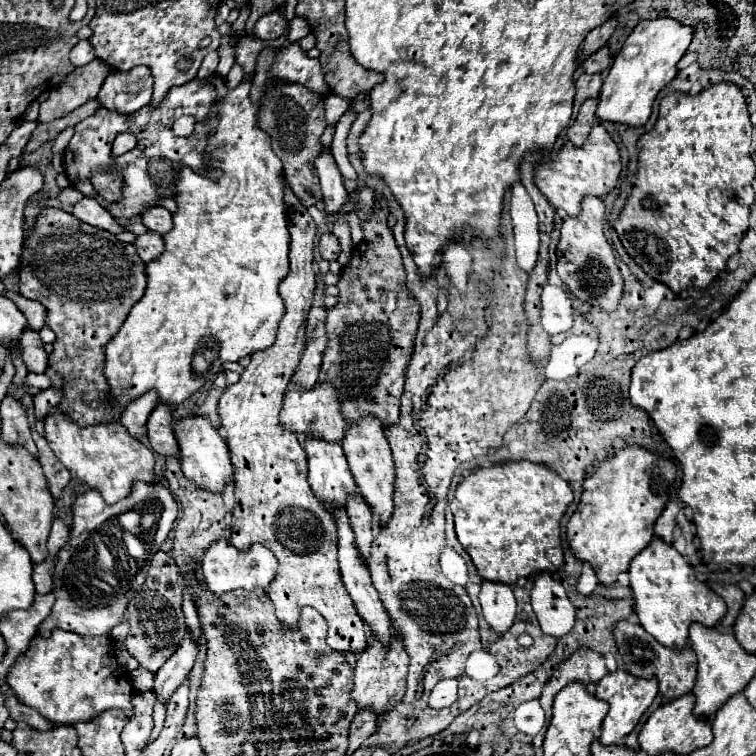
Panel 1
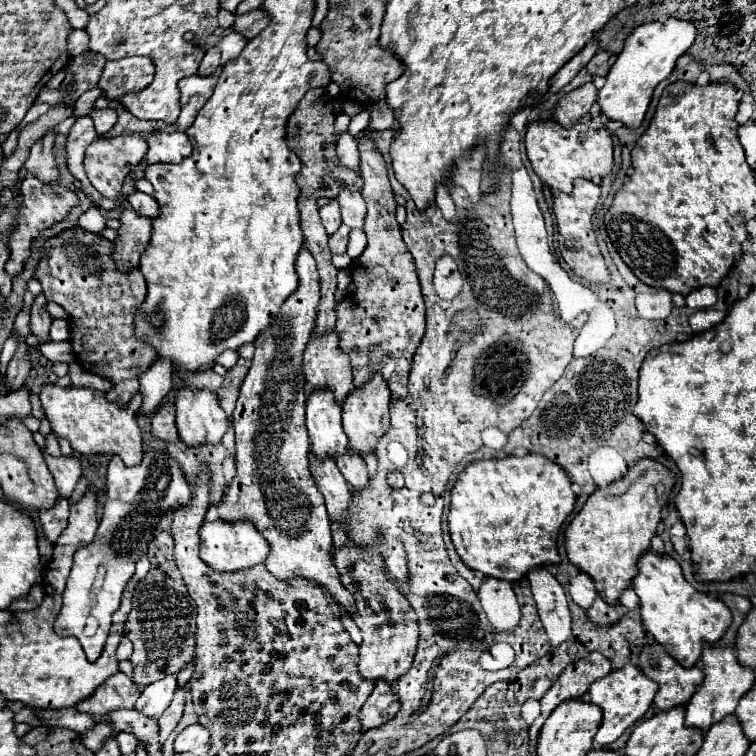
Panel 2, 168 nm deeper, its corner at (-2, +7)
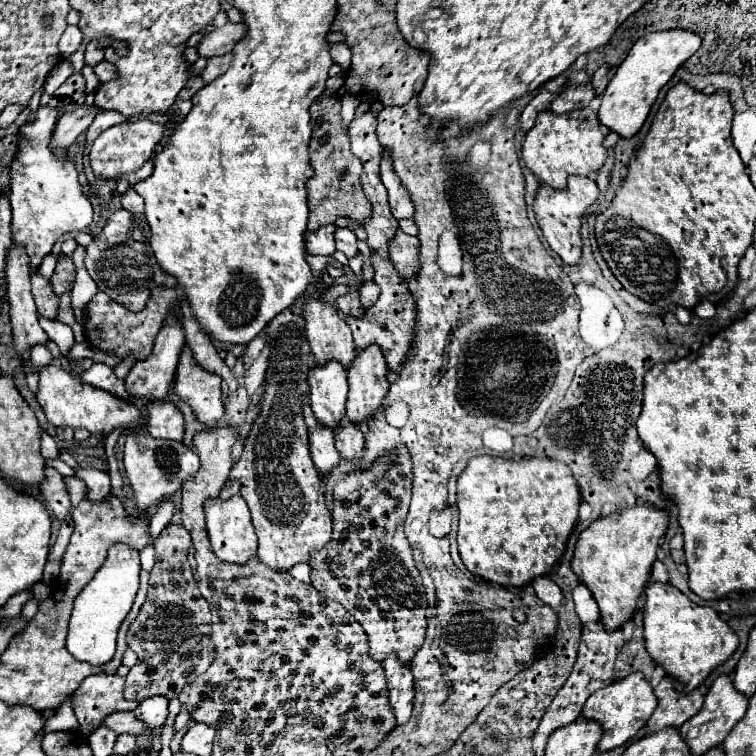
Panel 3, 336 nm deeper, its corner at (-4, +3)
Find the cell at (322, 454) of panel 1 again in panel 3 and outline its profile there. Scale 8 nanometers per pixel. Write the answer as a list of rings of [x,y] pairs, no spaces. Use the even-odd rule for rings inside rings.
[[[339,361],[315,365],[309,369],[309,401],[319,423],[335,429],[345,417],[347,369]]]

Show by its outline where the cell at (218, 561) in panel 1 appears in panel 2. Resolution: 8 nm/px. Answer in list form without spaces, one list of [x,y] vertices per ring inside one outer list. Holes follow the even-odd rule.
[[[221,519],[203,521],[199,537],[201,537],[201,559],[217,573],[253,567],[257,563],[263,563],[265,557],[269,555],[269,543],[263,539],[263,535],[257,529],[253,529],[249,521],[239,521],[239,523],[227,523]]]

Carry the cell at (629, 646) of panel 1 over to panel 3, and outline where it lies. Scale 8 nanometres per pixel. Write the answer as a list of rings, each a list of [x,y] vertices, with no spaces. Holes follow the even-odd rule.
[[[663,677],[663,681],[655,687],[655,697],[657,707],[647,721],[649,733],[657,733],[667,727],[681,727],[703,707],[703,695],[699,689],[691,693],[679,693],[675,691],[671,677]]]

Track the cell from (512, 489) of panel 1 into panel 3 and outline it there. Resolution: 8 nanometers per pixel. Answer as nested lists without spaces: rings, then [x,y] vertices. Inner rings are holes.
[[[479,455],[479,457],[471,457],[463,469],[463,473],[457,479],[457,507],[459,507],[459,533],[457,533],[457,543],[459,543],[459,555],[465,563],[465,567],[473,573],[483,577],[485,581],[491,583],[499,583],[501,587],[525,587],[533,581],[533,577],[541,577],[547,575],[553,565],[561,559],[567,537],[571,535],[575,523],[577,523],[577,515],[579,515],[579,503],[581,503],[581,491],[579,485],[571,473],[571,469],[567,465],[563,465],[561,461],[553,461],[553,459],[539,459],[539,457],[531,457],[531,459],[501,459],[501,457],[489,457],[489,455]]]

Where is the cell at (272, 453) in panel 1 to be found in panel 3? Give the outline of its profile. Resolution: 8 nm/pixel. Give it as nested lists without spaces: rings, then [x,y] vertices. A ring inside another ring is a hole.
[[[301,297],[269,325],[269,367],[267,385],[261,399],[261,413],[245,439],[241,459],[233,465],[221,499],[239,495],[247,501],[259,537],[259,559],[273,569],[291,569],[293,563],[309,561],[313,549],[321,549],[331,539],[331,513],[325,505],[325,489],[311,461],[309,431],[303,421],[301,401],[309,395],[307,373],[311,349],[305,339],[301,317]]]

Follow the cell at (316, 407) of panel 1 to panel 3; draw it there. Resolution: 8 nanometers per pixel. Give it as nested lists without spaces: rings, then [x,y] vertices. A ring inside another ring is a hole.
[[[313,295],[311,299],[305,297],[301,315],[305,319],[305,337],[315,363],[323,365],[329,359],[337,359],[347,367],[355,357],[355,345],[345,317],[333,305],[323,305],[323,301]]]

